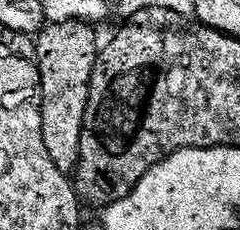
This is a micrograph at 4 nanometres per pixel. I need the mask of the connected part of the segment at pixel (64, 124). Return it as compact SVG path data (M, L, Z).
M89 22L53 23L37 36L36 62L42 72L43 129L51 157L61 170L70 173L79 166L82 136L86 130L86 110L90 86L98 64L100 42Z

